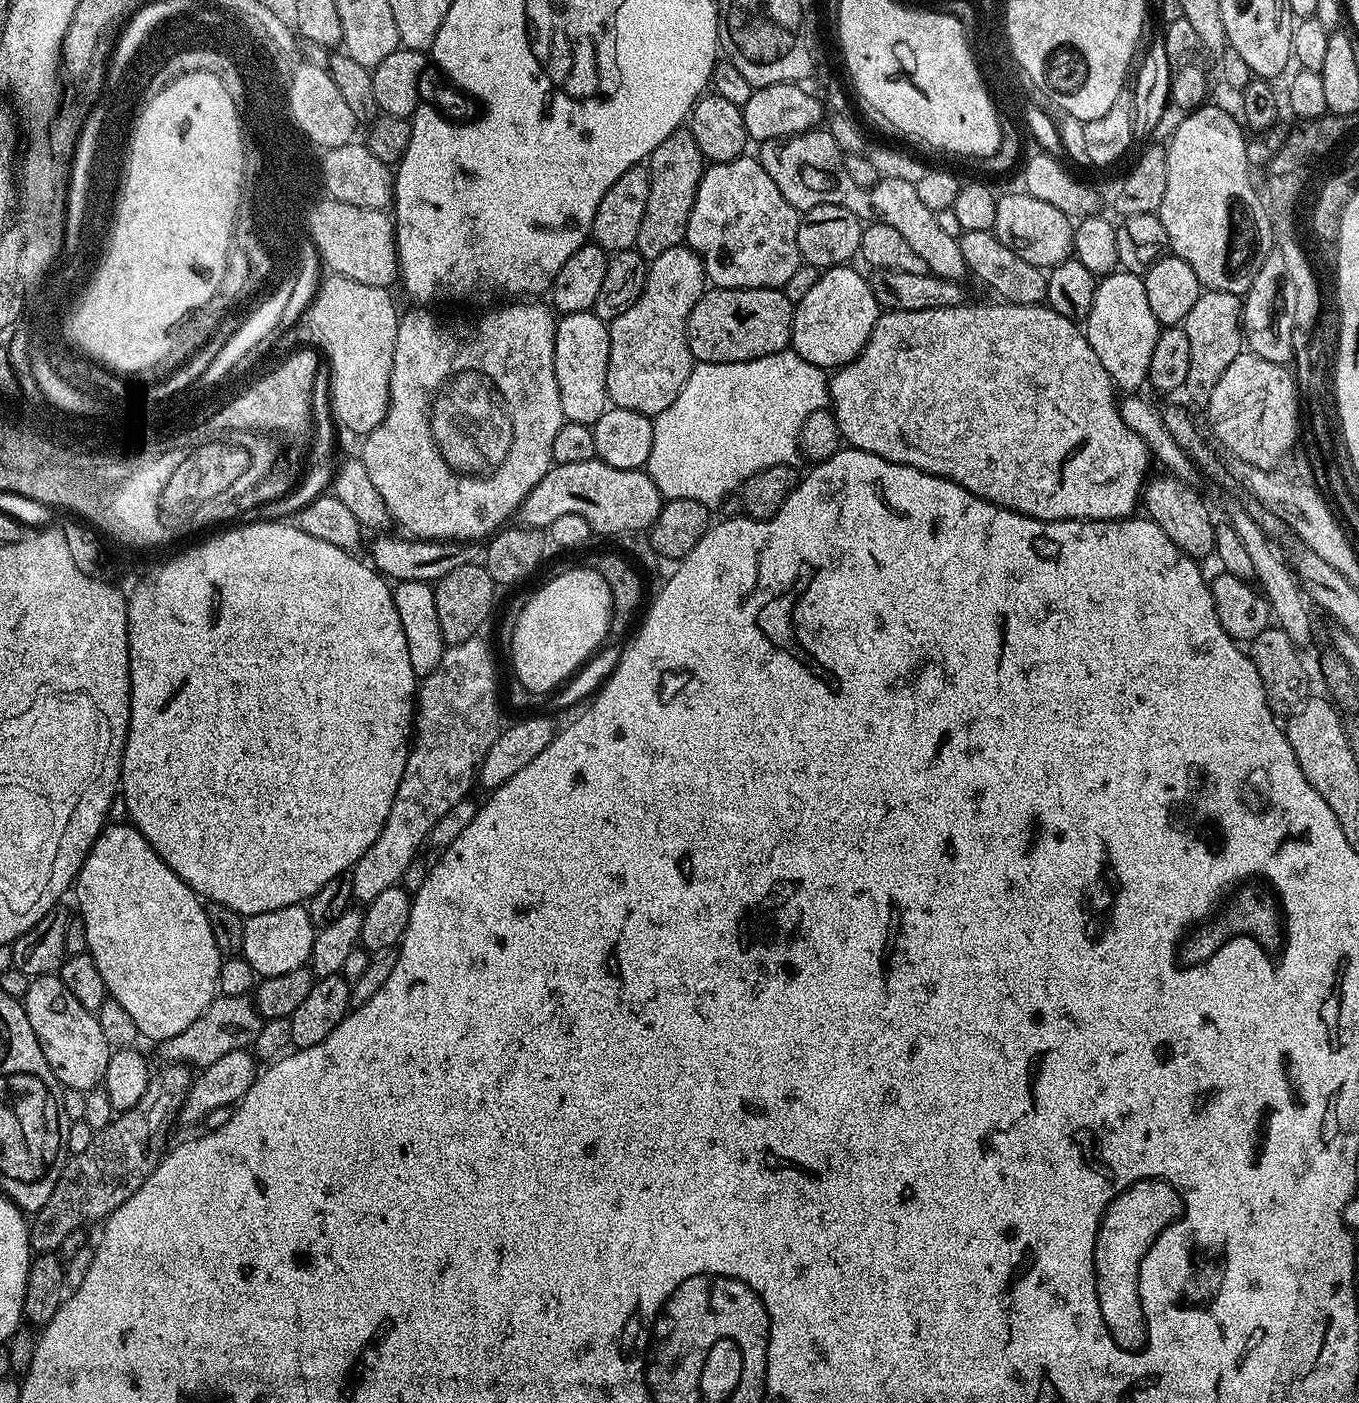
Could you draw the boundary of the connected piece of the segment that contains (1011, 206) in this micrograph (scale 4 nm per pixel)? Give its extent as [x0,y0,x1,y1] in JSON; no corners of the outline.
[995,191,1073,270]

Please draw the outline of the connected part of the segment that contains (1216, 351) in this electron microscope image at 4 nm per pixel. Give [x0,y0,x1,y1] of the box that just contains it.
[1182,291,1242,406]

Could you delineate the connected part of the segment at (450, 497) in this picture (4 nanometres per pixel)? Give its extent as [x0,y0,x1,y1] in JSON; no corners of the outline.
[362,302,566,542]

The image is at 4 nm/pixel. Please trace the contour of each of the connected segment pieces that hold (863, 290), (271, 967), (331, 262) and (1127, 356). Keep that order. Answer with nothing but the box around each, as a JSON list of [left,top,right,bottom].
[[791,266,882,368],[243,904,318,978],[306,198,400,288],[1082,270,1162,394]]

